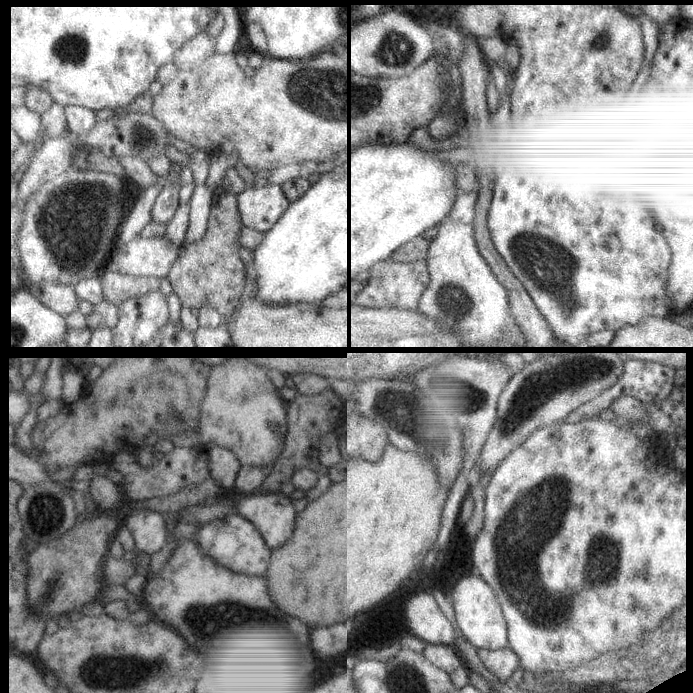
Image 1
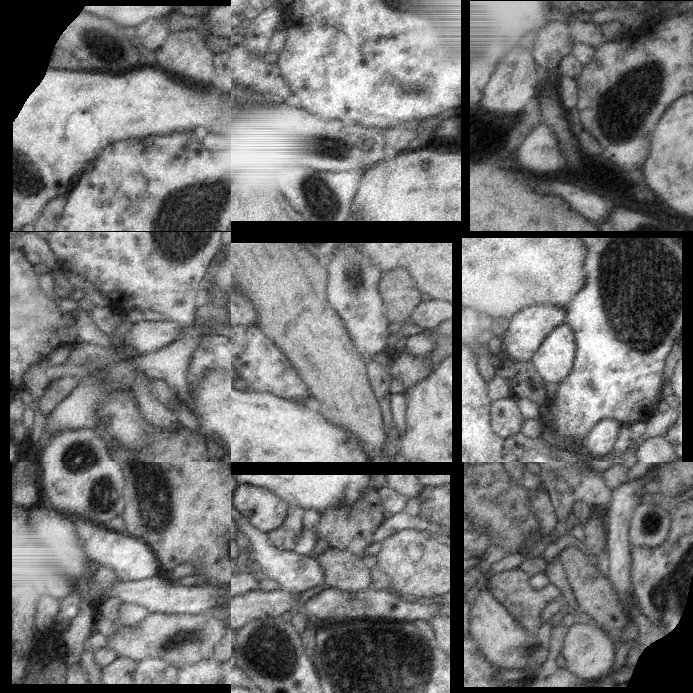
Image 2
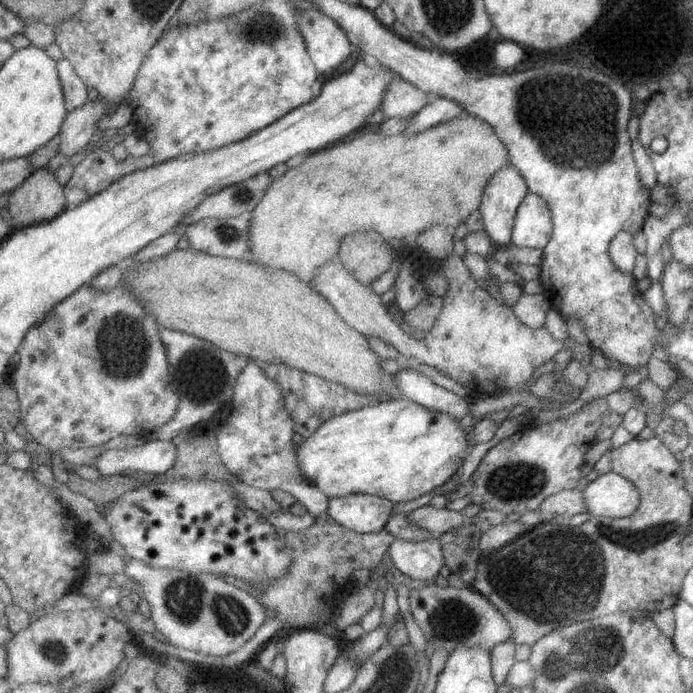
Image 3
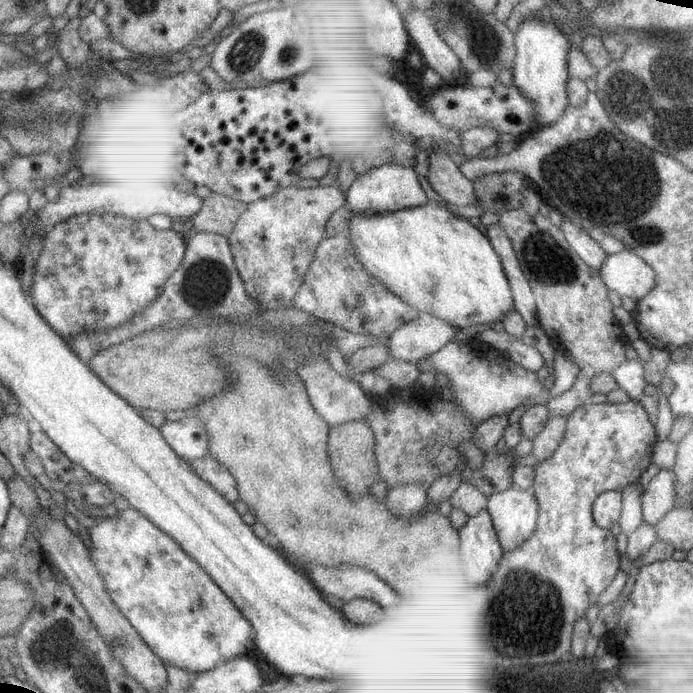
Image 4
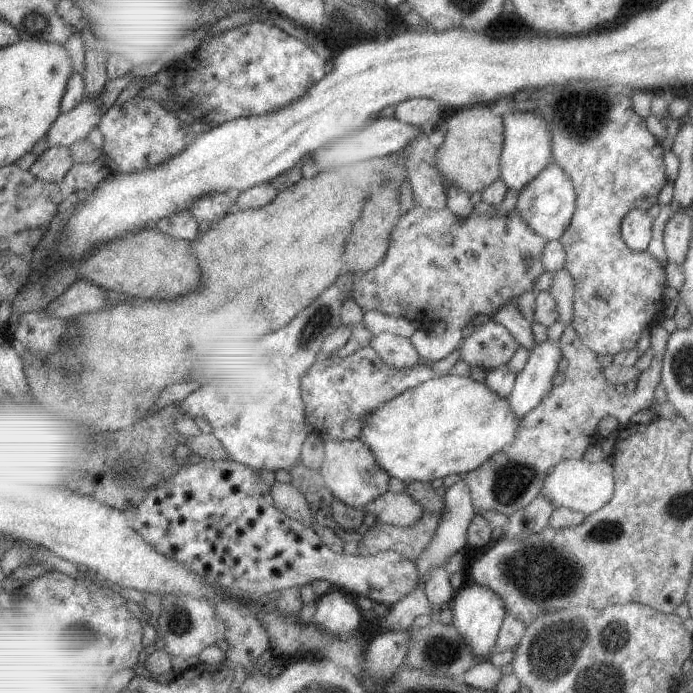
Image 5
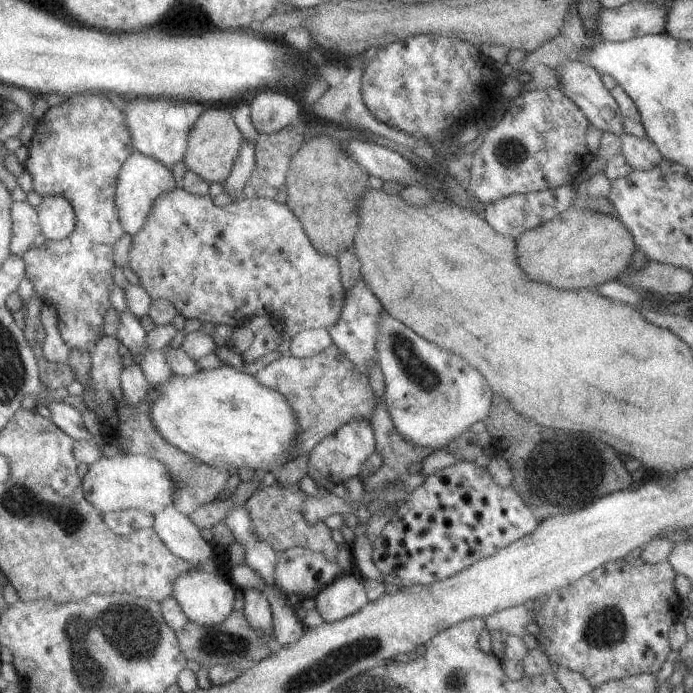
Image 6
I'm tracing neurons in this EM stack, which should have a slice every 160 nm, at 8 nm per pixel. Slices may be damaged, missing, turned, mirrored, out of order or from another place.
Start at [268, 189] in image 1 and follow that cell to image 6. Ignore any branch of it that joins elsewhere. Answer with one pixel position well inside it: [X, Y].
[338, 458]

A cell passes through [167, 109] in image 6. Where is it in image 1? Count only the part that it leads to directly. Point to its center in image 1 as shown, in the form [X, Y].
[273, 515]

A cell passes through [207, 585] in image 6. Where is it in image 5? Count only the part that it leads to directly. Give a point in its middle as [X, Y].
[478, 614]

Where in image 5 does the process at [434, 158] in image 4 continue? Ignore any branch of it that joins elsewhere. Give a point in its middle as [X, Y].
[401, 510]

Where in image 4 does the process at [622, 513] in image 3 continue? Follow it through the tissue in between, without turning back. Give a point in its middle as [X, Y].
[628, 275]

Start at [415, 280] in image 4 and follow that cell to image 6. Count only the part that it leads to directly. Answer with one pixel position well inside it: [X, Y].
[227, 419]

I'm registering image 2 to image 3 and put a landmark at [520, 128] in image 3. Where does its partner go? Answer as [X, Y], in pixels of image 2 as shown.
[603, 269]

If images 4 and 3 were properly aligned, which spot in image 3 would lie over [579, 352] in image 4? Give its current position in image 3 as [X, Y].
[567, 402]

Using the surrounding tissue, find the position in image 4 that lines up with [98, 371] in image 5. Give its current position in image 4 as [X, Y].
[111, 262]

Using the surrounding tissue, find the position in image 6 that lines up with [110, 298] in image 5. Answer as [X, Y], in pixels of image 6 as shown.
[582, 298]

